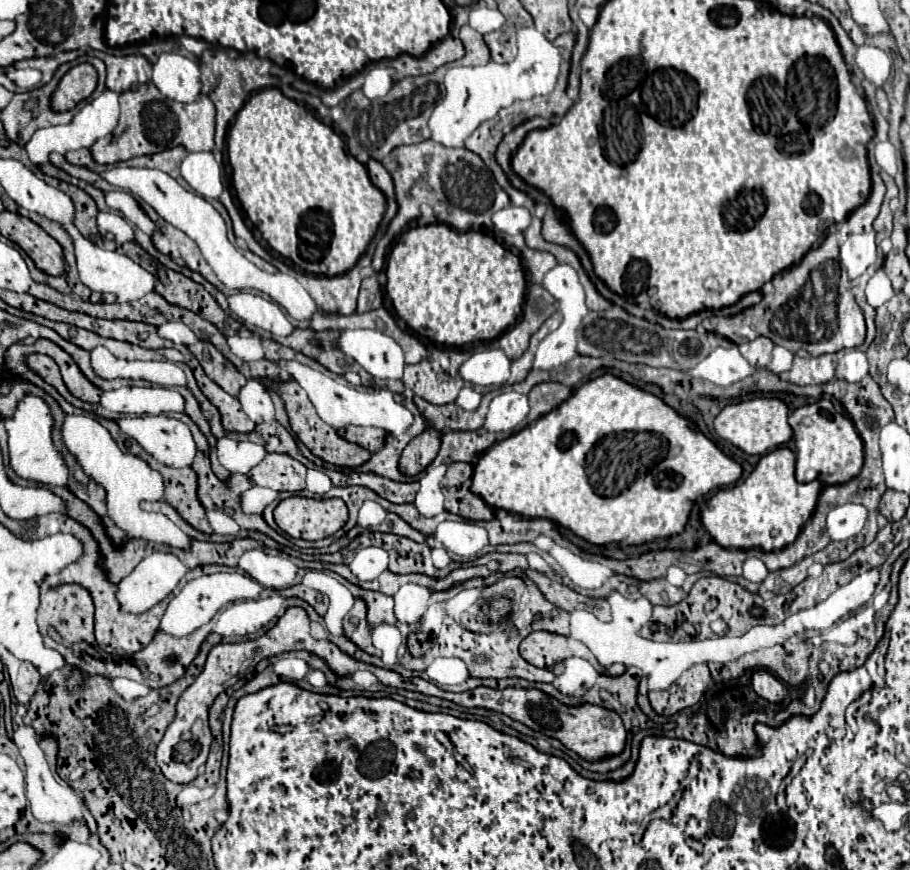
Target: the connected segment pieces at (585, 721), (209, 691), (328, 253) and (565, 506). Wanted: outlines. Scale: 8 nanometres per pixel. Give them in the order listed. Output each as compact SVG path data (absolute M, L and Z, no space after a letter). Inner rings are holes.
M420 680L420 692L430 694L430 696L438 696L450 702L456 702L464 708L486 708L486 710L494 710L500 712L504 716L510 716L512 720L522 722L524 726L542 732L550 738L560 740L566 748L570 748L572 752L576 752L580 758L588 760L588 762L598 762L610 756L616 756L624 750L626 746L626 730L622 726L620 716L614 710L606 710L600 706L590 706L584 704L580 708L568 708L562 702L558 702L556 698L550 698L546 694L542 694L540 690L522 690L522 688L506 688L506 690L492 690L492 688L474 688L468 692L460 692L460 694L452 694L452 692L444 692L440 688L436 688L434 684L428 684L424 680Z
M288 608L286 614L276 622L276 626L270 628L264 636L260 636L256 640L214 646L212 652L208 654L206 666L200 672L200 676L180 696L178 706L176 706L176 718L172 720L172 724L168 726L164 738L160 740L160 744L156 748L156 762L162 770L162 774L170 782L178 782L178 784L192 782L200 774L200 768L206 764L206 758L210 752L210 742L212 742L212 734L208 728L208 708L212 706L216 696L220 692L224 692L226 688L230 688L232 684L236 684L246 672L252 672L258 662L272 658L280 652L292 652L292 650L308 650L308 652L316 654L318 658L322 658L328 664L328 668L336 676L350 676L350 674L362 670L362 662L356 662L354 658L340 652L340 648L334 646L330 640L314 640L310 636L310 620L302 608Z
M266 88L266 90L260 90L256 94L252 94L250 100L242 106L242 110L236 114L236 120L234 120L234 124L232 124L230 132L228 132L228 164L232 168L232 184L236 188L236 196L240 200L242 210L250 218L250 222L256 226L256 230L262 234L262 238L268 242L268 246L274 252L278 252L284 258L290 258L306 274L316 274L316 276L328 276L328 278L332 278L332 276L340 276L340 274L348 272L360 260L360 256L364 254L364 250L368 248L368 242L376 234L376 230L380 226L380 220L384 216L384 210L386 210L386 198L384 198L384 194L370 182L364 164L360 164L356 158L352 158L346 152L344 140L330 126L322 124L308 108L304 108L298 102L286 98L276 88Z
M604 374L600 378L594 378L586 384L582 384L566 402L562 402L562 406L558 406L556 410L552 410L550 414L542 416L540 420L532 422L530 426L526 426L524 430L520 430L518 434L496 442L490 450L486 450L486 454L480 456L478 464L474 466L474 476L472 476L472 486L470 490L480 496L490 508L496 510L506 510L510 514L518 514L522 518L546 518L552 520L568 530L572 530L576 536L584 538L590 544L598 544L598 546L606 546L606 544L620 544L620 546L638 546L644 542L652 542L656 538L670 538L676 536L684 530L692 504L708 494L714 488L722 488L728 484L734 484L742 474L740 464L736 464L732 458L724 456L698 428L696 424L692 424L690 420L678 416L670 406L666 406L658 396L644 392L636 386L626 384L624 380L612 376L612 374Z

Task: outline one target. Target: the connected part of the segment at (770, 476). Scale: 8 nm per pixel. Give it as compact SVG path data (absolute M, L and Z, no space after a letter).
M776 448L760 458L756 468L744 482L720 490L710 498L706 512L702 510L700 514L700 520L704 530L718 546L738 550L760 548L764 552L772 552L782 550L796 540L802 526L808 522L816 508L822 484L800 484L794 478L794 462L796 456L792 450Z

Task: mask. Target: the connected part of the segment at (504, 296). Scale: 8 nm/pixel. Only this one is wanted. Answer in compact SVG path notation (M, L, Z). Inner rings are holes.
M428 224L412 228L400 236L386 264L386 294L396 314L418 336L440 346L460 348L470 342L490 342L502 336L522 312L526 278L518 256L512 256L492 236L482 232L456 232L446 224Z

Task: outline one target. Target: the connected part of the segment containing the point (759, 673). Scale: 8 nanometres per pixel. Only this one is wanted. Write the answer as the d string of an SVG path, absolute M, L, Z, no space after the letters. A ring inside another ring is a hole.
M756 670L752 674L752 686L754 686L754 692L772 702L772 704L780 704L784 700L784 686L778 682L778 678L774 674L770 674L768 670Z

